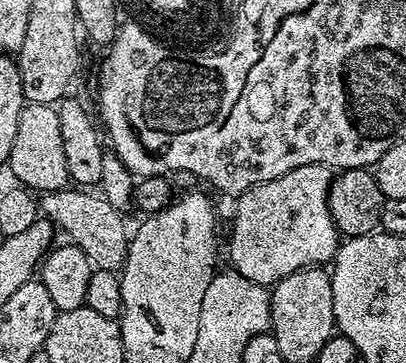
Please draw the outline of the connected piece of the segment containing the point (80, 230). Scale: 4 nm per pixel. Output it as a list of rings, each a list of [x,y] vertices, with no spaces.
[[[76,187],[45,193],[39,198],[41,214],[69,236],[67,238],[90,259],[93,268],[119,272],[128,258],[130,231],[126,229],[121,210],[110,205],[103,196],[90,193],[93,192]]]

